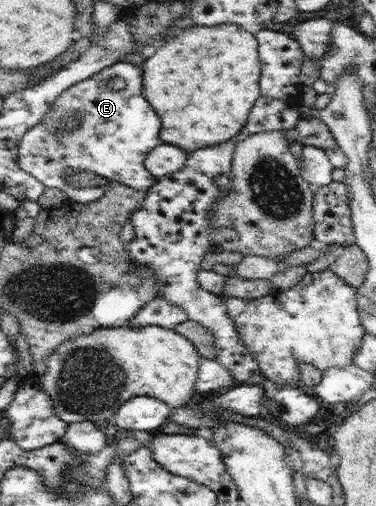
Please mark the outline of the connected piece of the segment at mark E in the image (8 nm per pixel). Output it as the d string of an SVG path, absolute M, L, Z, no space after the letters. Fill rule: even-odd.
M118 61L65 90L55 100L53 107L50 107L42 121L25 132L18 147L20 168L43 183L45 189L53 188L61 191L63 200L79 203L96 202L104 196L105 188L103 185L70 187L66 180L66 173L70 169L84 169L84 171L99 175L103 182L117 182L132 187L134 190L145 191L153 187L157 179L149 173L144 166L144 161L148 153L161 143L161 119L142 94L142 75L142 66ZM69 116L78 119L78 127L62 127L64 119Z

